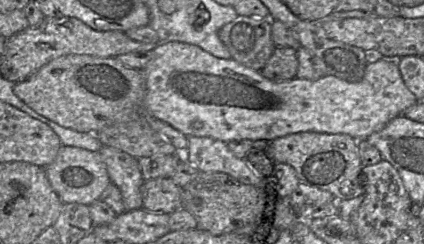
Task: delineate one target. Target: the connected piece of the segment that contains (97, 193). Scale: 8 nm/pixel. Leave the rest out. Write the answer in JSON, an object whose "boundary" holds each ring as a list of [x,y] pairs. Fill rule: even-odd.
{"boundary":[[[60,147],[53,162],[44,168],[44,172],[53,192],[64,204],[90,205],[102,198],[111,183],[100,154],[77,147]]]}

